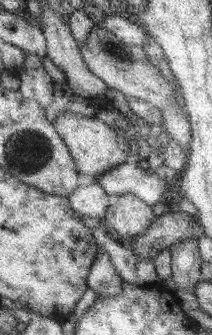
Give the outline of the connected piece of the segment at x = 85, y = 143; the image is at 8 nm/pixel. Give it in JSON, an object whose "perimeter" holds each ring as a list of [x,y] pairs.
{"perimeter":[[[71,111],[59,113],[58,116],[52,124],[68,147],[81,175],[91,175],[96,179],[102,173],[108,172],[108,169],[127,162],[134,156],[134,148],[130,147],[129,137],[119,136],[114,126],[109,126],[95,117],[83,117]]]}

